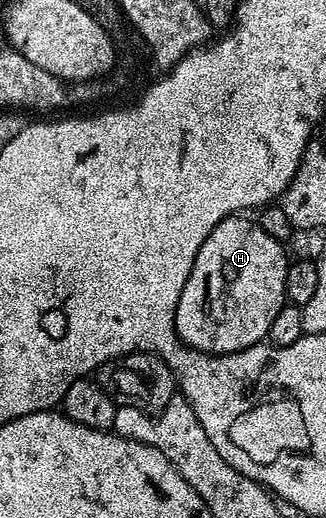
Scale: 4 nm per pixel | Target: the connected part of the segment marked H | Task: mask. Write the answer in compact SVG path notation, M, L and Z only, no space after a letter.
M250 216L226 217L201 243L193 271L185 279L175 312L175 330L184 345L202 353L236 353L266 338L277 311L287 301L285 275L289 253L284 242L265 235Z

